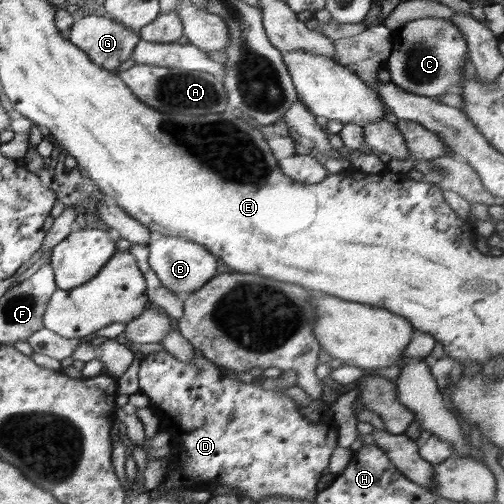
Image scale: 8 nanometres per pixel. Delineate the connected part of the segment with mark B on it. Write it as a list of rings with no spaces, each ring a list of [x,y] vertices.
[[[162,235],[152,244],[148,244],[148,248],[149,265],[158,279],[162,281],[162,285],[181,297],[185,297],[202,287],[204,283],[214,277],[214,273],[219,268],[216,256],[208,251],[204,245],[188,240],[188,238]]]

